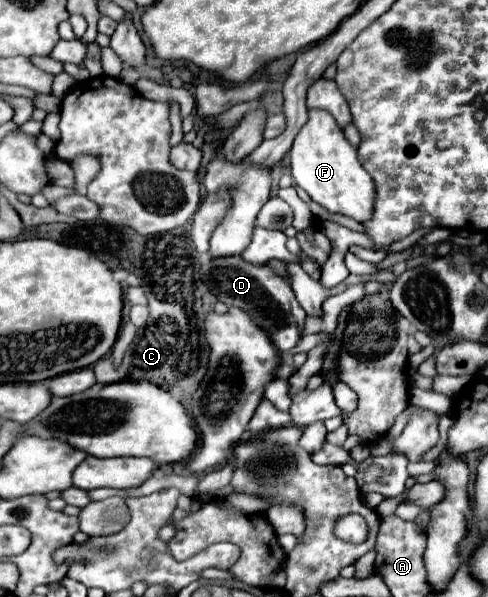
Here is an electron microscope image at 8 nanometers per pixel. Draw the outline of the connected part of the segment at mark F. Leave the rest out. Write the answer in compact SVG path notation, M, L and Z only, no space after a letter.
M309 110L309 120L299 130L289 154L293 180L311 196L311 200L319 202L329 212L349 216L357 222L363 222L367 216L371 216L375 200L375 186L371 176L359 164L357 148L351 146L327 110Z

